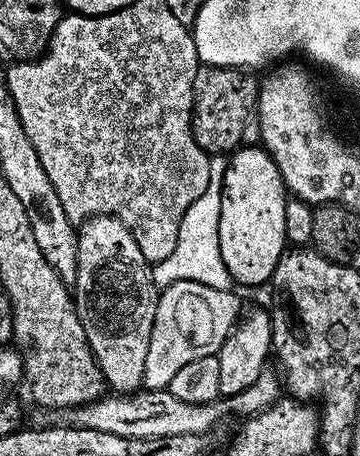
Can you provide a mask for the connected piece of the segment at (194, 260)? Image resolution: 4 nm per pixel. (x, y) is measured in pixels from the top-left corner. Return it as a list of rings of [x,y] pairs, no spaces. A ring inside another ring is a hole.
[[[211,155],[211,177],[207,181],[207,189],[196,201],[191,201],[191,209],[183,213],[183,221],[179,225],[179,241],[175,241],[175,250],[171,257],[163,257],[163,261],[152,264],[153,280],[159,289],[171,286],[175,281],[199,281],[199,285],[211,285],[211,289],[230,290],[234,286],[233,279],[227,273],[227,265],[223,265],[223,253],[219,253],[219,213],[221,212],[221,182],[225,176],[227,159],[223,155]]]

